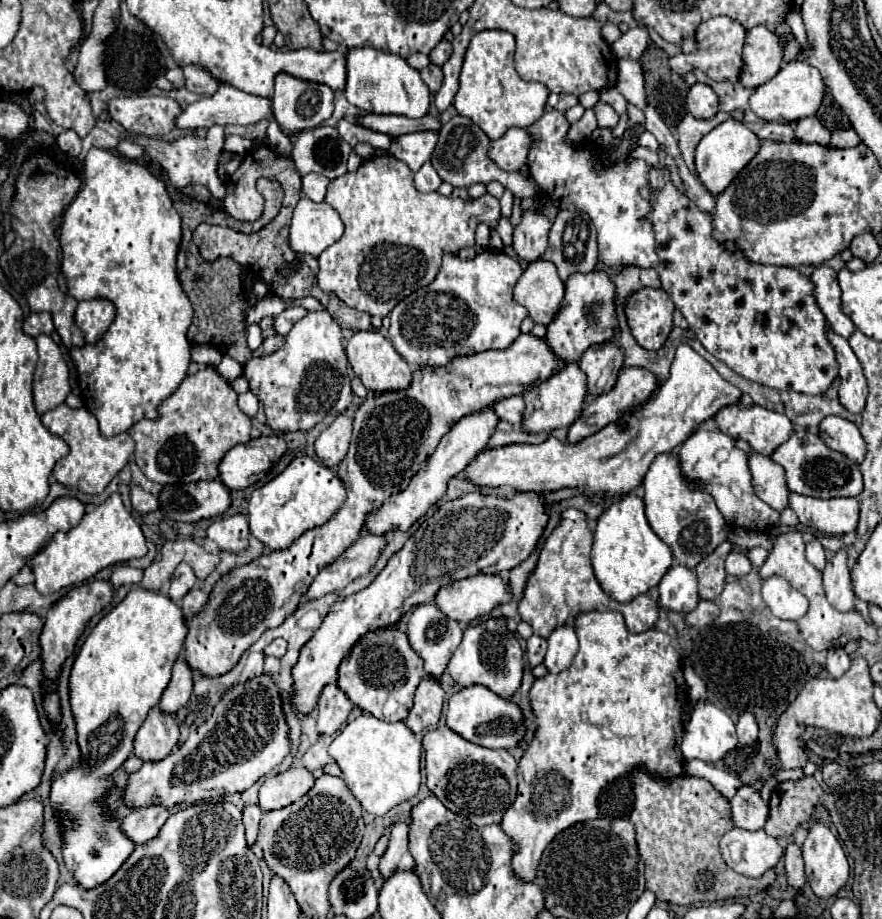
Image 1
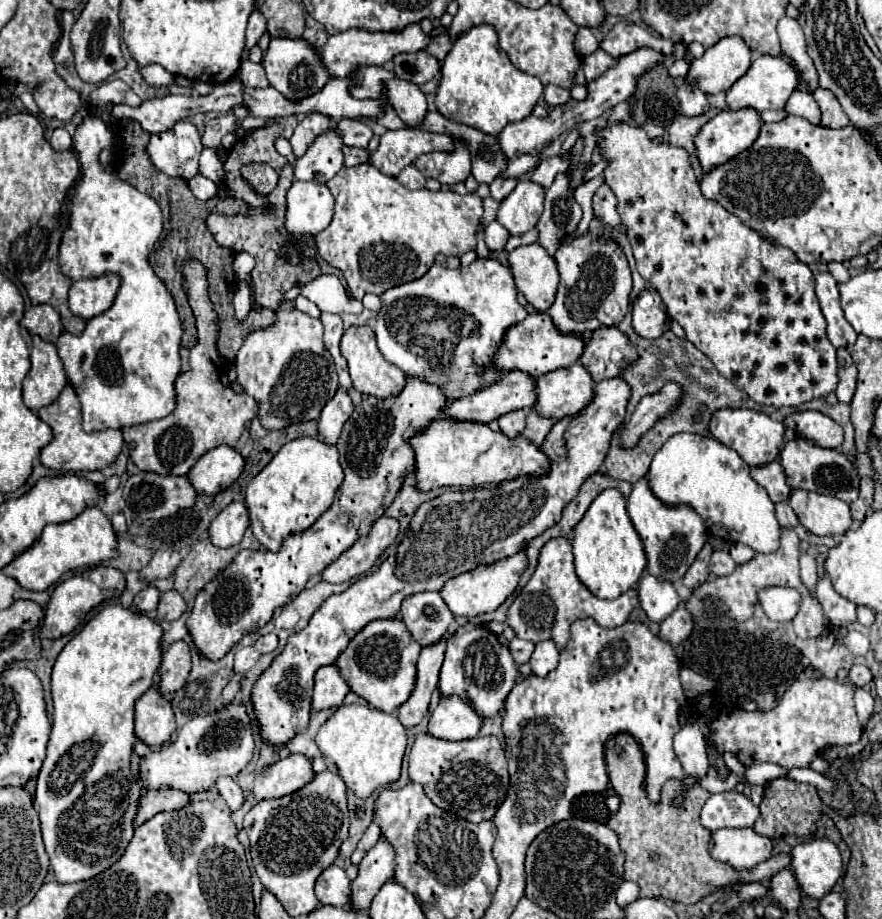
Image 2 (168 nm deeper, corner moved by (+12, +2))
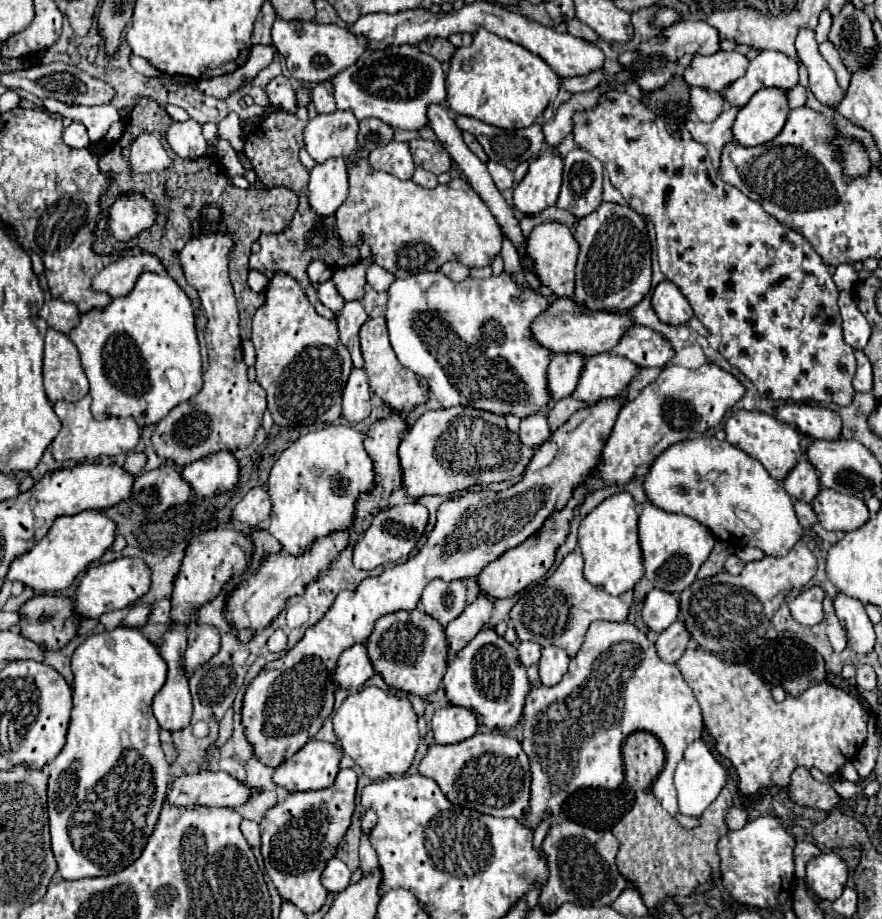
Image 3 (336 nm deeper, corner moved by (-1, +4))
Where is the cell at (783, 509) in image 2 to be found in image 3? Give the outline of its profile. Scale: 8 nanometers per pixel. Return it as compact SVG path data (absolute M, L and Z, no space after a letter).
M794 500L794 510L796 510L798 522L800 522L802 528L810 528L816 522L816 514L814 514L814 510L812 510L810 504L800 502L800 500Z

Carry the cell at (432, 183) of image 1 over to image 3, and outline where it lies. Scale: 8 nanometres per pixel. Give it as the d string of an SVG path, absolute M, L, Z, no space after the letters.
M416 168L416 172L414 172L412 180L414 180L416 184L424 186L424 188L436 188L436 186L438 186L438 180L436 180L436 176L434 176L432 172L424 170L424 168Z

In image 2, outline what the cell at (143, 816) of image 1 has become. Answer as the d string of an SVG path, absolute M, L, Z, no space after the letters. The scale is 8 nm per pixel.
M159 788L159 790L149 790L141 798L141 806L135 818L135 826L141 826L149 818L153 818L157 812L171 812L171 810L181 810L183 806L189 804L189 794L173 788Z

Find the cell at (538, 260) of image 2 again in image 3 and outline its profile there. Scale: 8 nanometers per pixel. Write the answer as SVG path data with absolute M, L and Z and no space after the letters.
M558 222L538 224L538 226L534 226L534 230L528 236L526 252L534 260L534 270L536 270L538 280L542 284L546 284L546 288L550 288L550 292L554 292L556 298L562 298L562 296L572 298L574 266L576 266L576 258L578 258L578 244L572 236L572 230L566 224L558 224Z

